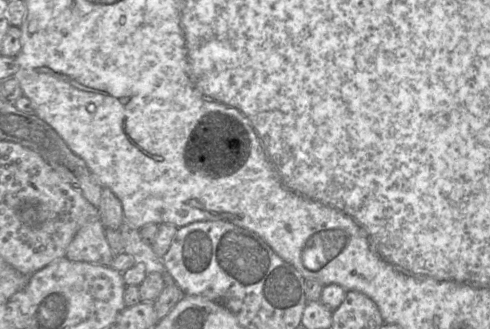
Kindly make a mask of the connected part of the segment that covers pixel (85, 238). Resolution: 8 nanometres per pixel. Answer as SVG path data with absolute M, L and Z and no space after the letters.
M99 215L90 219L71 241L66 257L71 261L110 266L114 255L107 242L105 229Z

